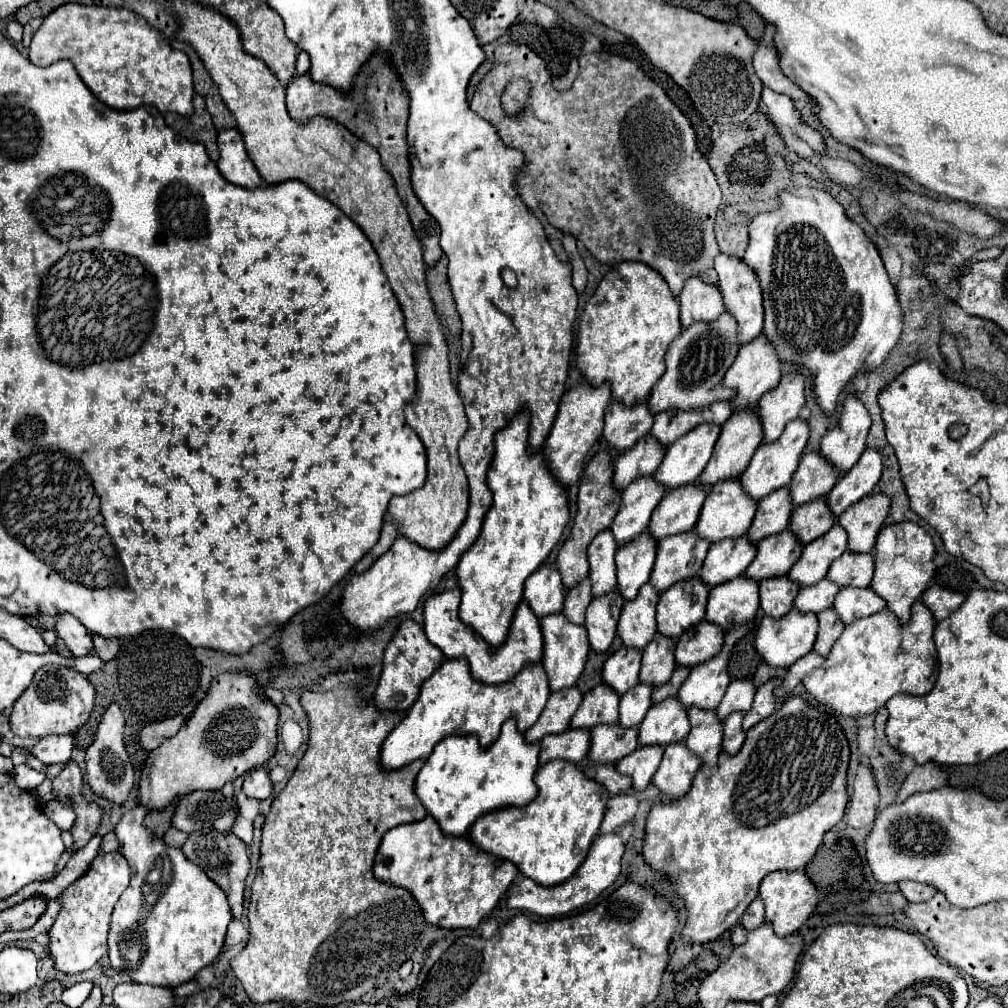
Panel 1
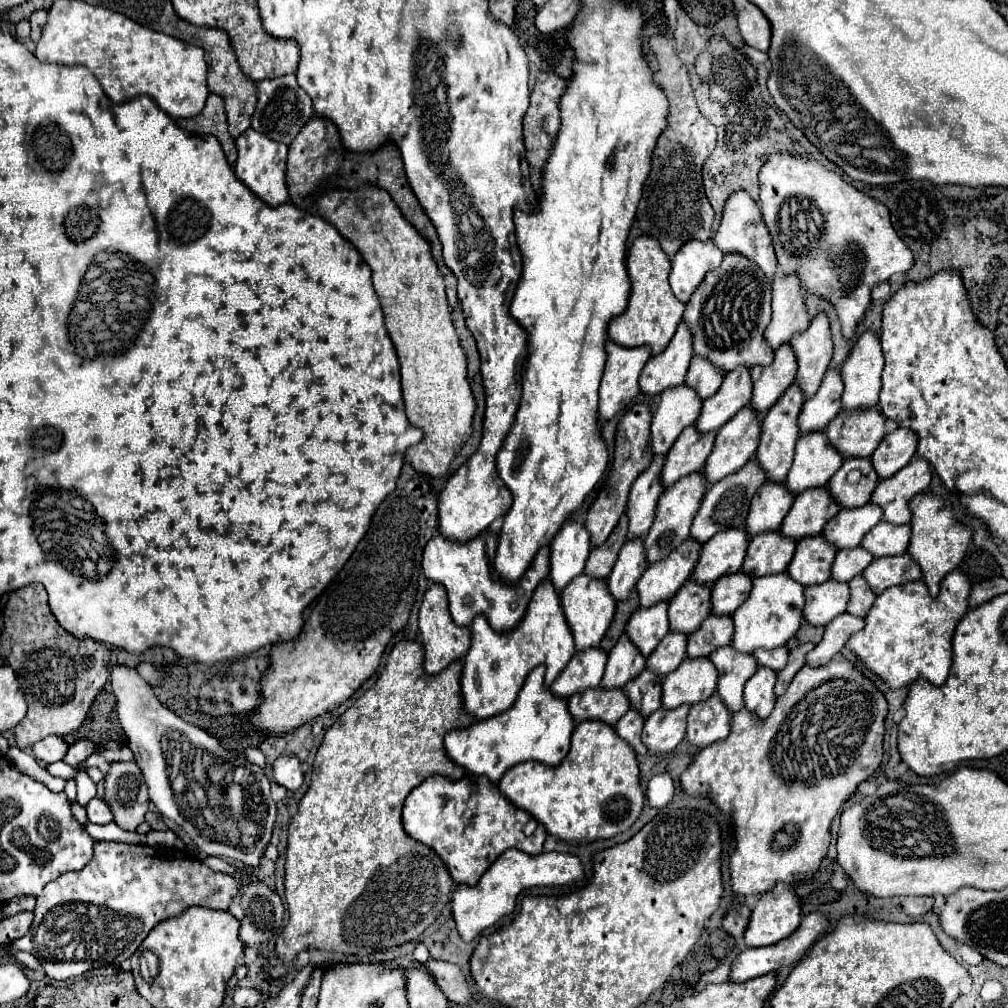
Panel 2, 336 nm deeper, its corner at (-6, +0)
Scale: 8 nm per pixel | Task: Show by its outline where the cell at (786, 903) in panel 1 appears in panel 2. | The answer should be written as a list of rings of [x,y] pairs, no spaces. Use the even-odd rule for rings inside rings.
[[[777,883],[773,891],[763,893],[751,911],[749,925],[743,933],[747,947],[765,947],[789,937],[801,923],[801,907],[797,895]]]

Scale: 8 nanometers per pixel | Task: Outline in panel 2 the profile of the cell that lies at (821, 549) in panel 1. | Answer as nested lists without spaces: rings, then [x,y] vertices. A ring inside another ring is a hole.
[[[867,503],[863,507],[841,509],[823,529],[827,541],[835,543],[839,549],[851,549],[861,545],[863,537],[883,519],[879,505]]]

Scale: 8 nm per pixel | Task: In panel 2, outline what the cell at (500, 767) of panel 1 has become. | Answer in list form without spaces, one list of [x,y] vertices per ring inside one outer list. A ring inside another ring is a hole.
[[[545,665],[535,667],[525,685],[521,687],[517,701],[505,713],[489,717],[485,721],[475,721],[465,729],[451,729],[445,735],[445,747],[449,757],[467,769],[469,777],[487,775],[491,783],[499,783],[503,773],[523,761],[539,761],[545,765],[559,765],[559,761],[569,751],[571,733],[575,727],[573,717],[569,715],[567,699],[549,693],[549,687],[543,683]]]

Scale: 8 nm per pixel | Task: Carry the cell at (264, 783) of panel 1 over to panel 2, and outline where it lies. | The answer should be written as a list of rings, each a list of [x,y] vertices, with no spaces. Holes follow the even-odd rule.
[[[285,753],[273,763],[273,775],[275,775],[275,781],[279,785],[287,787],[289,791],[299,789],[305,779],[305,773],[301,769],[301,761],[293,753]]]

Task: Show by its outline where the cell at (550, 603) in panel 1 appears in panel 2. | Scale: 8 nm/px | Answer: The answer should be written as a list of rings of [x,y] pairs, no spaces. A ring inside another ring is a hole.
[[[567,519],[561,531],[551,541],[551,581],[557,591],[563,591],[565,585],[583,573],[585,561],[591,553],[589,531],[583,523]]]

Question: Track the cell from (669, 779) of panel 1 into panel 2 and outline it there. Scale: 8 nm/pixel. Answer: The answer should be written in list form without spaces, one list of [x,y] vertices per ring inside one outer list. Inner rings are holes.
[[[717,693],[707,701],[691,705],[685,739],[695,747],[707,747],[731,733],[731,711]]]

